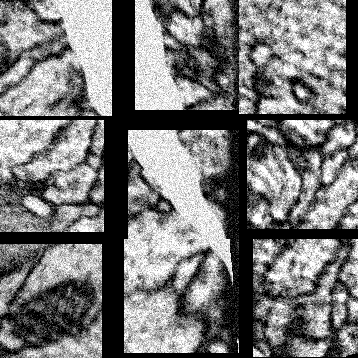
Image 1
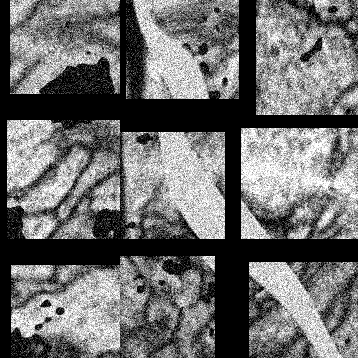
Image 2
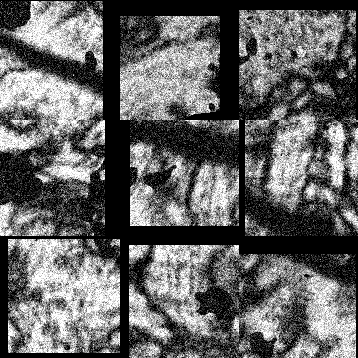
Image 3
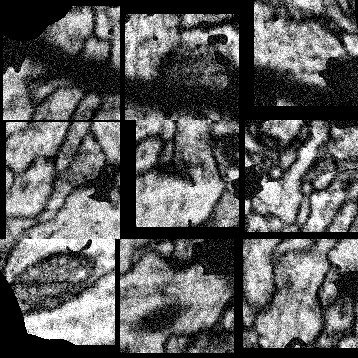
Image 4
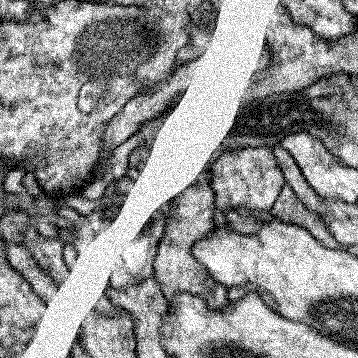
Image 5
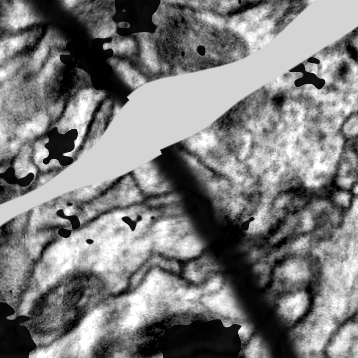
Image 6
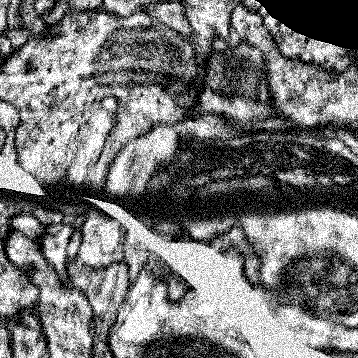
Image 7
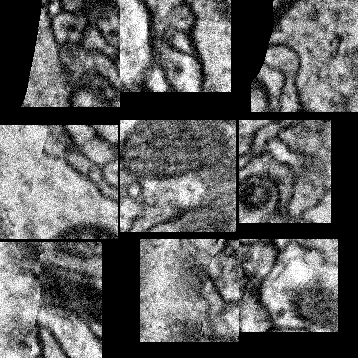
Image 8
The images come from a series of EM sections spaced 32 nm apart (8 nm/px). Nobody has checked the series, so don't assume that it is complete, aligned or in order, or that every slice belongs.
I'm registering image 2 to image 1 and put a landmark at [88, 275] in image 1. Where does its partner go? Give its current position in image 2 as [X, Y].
[60, 334]

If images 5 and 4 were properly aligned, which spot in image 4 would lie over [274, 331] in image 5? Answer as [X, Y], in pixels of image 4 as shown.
[134, 286]

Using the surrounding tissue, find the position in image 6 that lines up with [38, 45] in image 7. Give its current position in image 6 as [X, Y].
[335, 51]

